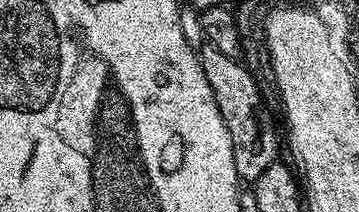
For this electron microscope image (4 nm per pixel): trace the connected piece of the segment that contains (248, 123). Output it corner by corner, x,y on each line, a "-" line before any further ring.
205,42
199,48
202,73
206,73
206,81
210,81
210,89
214,89
214,101
218,101
218,113
222,113
222,121
226,121
226,129
230,129
230,141
234,149
234,169
236,174
244,181
255,181
270,169
270,165
277,162
276,155
276,127
272,124
272,115
260,96
260,87
256,84
257,76
245,67
240,59
226,57
226,53
218,53
214,45

